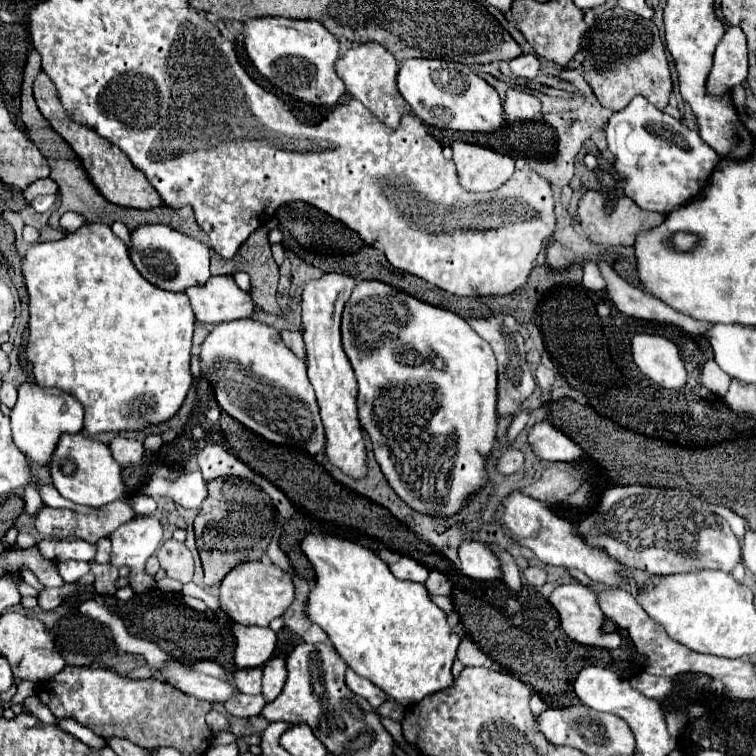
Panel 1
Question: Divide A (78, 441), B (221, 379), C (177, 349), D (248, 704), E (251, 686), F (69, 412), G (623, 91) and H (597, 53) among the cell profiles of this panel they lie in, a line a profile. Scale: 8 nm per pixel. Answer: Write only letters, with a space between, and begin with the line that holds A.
A
B
C
D
E
F
G H

